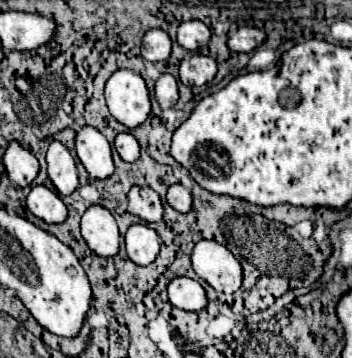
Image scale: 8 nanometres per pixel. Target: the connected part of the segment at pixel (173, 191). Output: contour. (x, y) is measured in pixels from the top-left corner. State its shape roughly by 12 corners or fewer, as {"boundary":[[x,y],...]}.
{"boundary":[[172,185],[166,199],[180,213],[192,211],[192,195]]}

